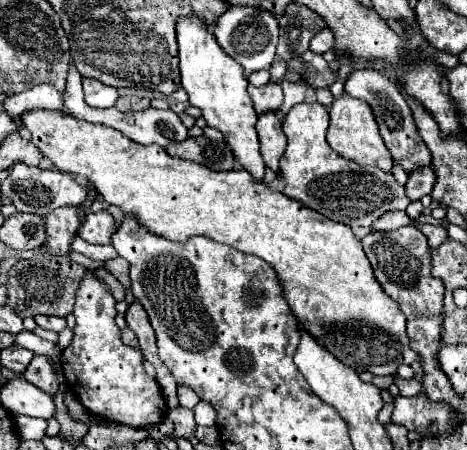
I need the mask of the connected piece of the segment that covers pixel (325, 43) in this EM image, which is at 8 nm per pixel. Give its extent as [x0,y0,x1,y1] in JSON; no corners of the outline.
[310,29,334,53]

